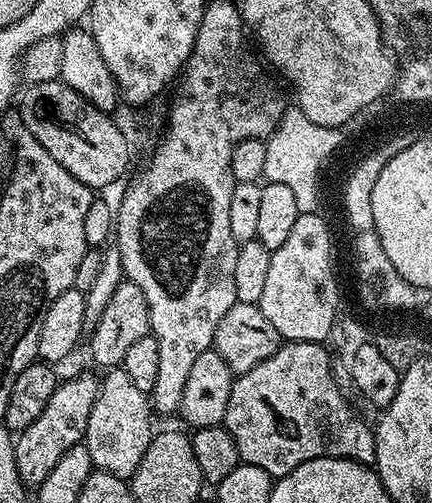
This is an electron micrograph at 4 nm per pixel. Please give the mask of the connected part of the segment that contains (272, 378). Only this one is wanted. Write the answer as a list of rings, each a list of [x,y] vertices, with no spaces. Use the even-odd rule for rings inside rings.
[[[290,340],[282,343],[277,348],[275,354],[271,354],[271,358],[267,358],[263,362],[259,362],[259,366],[255,366],[251,370],[240,373],[234,379],[231,386],[231,398],[227,398],[227,414],[223,421],[223,427],[231,434],[231,438],[235,438],[235,446],[239,450],[242,461],[251,466],[259,466],[259,470],[267,470],[267,474],[271,474],[274,478],[280,478],[291,474],[291,470],[295,470],[295,466],[303,466],[303,462],[307,462],[311,458],[323,458],[330,456],[331,458],[343,458],[344,460],[358,460],[360,464],[372,465],[375,461],[375,438],[373,437],[374,429],[365,425],[365,420],[345,401],[345,396],[341,393],[341,388],[337,385],[337,380],[333,377],[333,364],[329,361],[330,349],[324,343],[316,344],[315,342],[299,342],[298,340]]]

